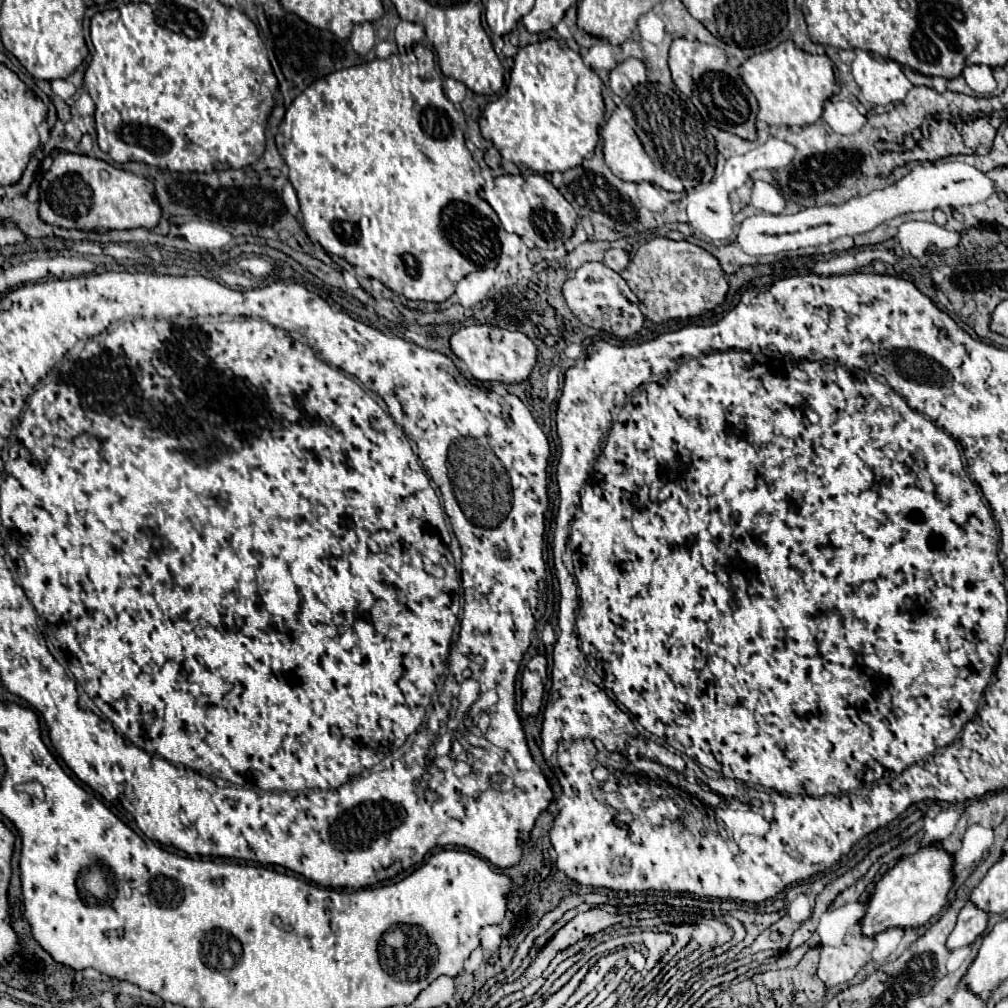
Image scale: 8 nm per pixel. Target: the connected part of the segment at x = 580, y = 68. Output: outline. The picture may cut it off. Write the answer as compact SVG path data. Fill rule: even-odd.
M547 39L535 45L527 45L519 49L515 55L515 67L511 71L511 81L507 85L507 93L501 95L497 101L489 103L481 117L481 133L487 141L499 149L501 157L513 161L517 167L529 169L533 173L545 175L555 171L567 171L593 153L599 141L599 127L605 123L605 107L601 97L601 79L599 75L589 69L581 55L569 49L563 41Z

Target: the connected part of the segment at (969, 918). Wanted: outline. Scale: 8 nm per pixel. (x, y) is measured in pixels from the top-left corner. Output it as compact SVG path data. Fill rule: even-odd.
M967 903L961 911L959 911L959 919L955 929L951 931L949 939L947 939L947 949L955 951L959 947L971 945L977 941L977 937L987 929L987 913L981 911L979 907L975 907L973 903Z

